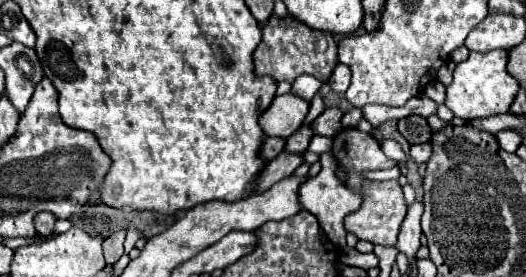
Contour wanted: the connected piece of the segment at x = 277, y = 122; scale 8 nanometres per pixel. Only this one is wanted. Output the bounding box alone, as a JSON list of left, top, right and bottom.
[258,92,310,138]

